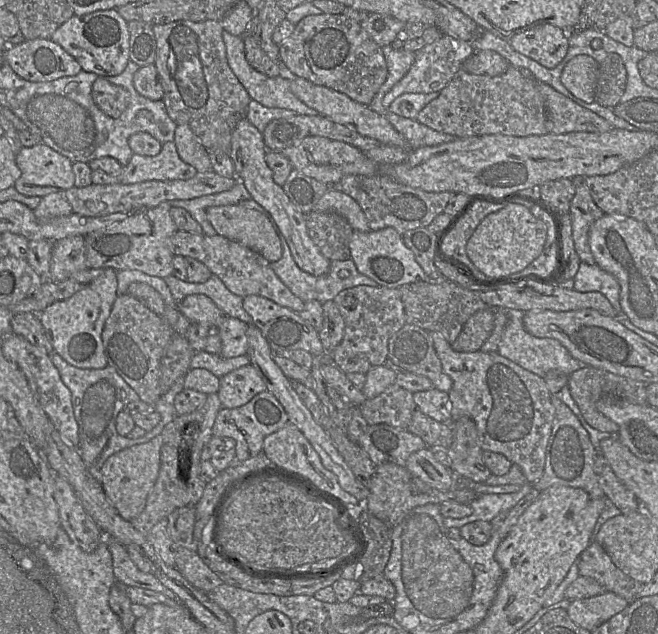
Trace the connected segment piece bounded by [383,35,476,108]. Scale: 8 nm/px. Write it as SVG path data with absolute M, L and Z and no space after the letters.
M442 35L439 39L427 44L415 52L415 59L406 75L395 84L384 96L383 106L388 108L391 103L404 93L432 93L440 92L452 80L462 63L476 52L472 42Z

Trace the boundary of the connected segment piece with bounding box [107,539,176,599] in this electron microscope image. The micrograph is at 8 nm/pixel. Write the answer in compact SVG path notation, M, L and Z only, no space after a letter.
M108 540L112 556L113 574L116 581L124 586L136 586L157 591L168 599L176 599L175 594L165 587L152 573L142 572L129 557L126 546L116 540Z

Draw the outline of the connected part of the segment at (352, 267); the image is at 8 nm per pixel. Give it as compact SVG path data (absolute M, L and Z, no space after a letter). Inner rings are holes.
M252 198L241 201L238 203L238 205L243 205L243 206L255 209L257 211L260 211L272 222L276 230L276 233L278 234L280 238L282 249L283 249L283 254L282 254L282 257L278 261L271 263L271 267L276 273L276 275L280 278L280 280L287 286L287 288L295 296L300 298L302 301L306 302L306 301L316 300L323 304L326 301L333 300L335 296L337 296L341 291L348 289L348 288L356 287L359 285L367 285L367 286L372 286L372 287L379 286L379 284L376 283L374 280L361 274L357 270L357 267L351 258L347 260L342 260L342 261L338 261L338 260L330 261L329 272L321 276L314 276L301 270L296 264L296 262L294 261L289 245L287 244L285 237L281 233L278 225L276 224L271 214ZM341 269L347 269L350 272L350 275L346 278L341 278L339 276L339 272Z

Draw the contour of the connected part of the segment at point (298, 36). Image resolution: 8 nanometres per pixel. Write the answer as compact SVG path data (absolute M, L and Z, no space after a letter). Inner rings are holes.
M343 14L309 15L295 25L292 35L279 44L280 61L296 77L346 94L369 106L388 76L380 47L356 20Z

